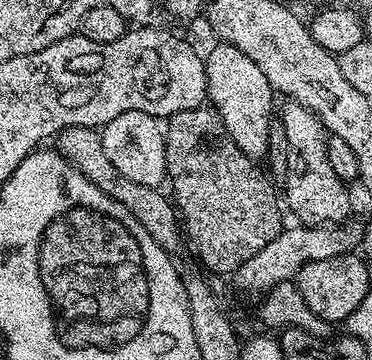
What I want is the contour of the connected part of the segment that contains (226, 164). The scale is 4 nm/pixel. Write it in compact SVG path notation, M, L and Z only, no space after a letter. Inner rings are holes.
M212 106L168 117L164 129L165 170L168 183L173 183L171 199L184 235L188 243L197 244L198 258L211 271L232 274L283 230L278 193L273 193L262 165L235 146L235 138L227 134L223 118Z

